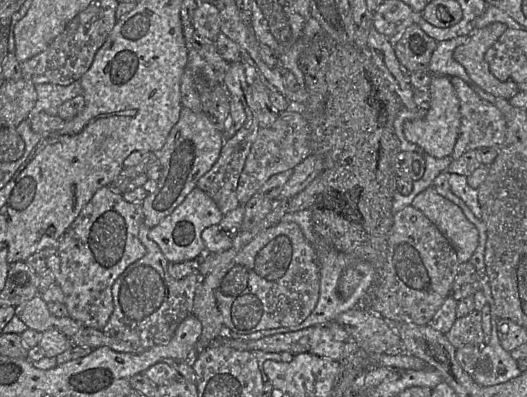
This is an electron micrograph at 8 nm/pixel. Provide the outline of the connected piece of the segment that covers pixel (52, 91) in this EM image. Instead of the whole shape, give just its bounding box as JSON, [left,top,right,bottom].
[28,81,83,119]

